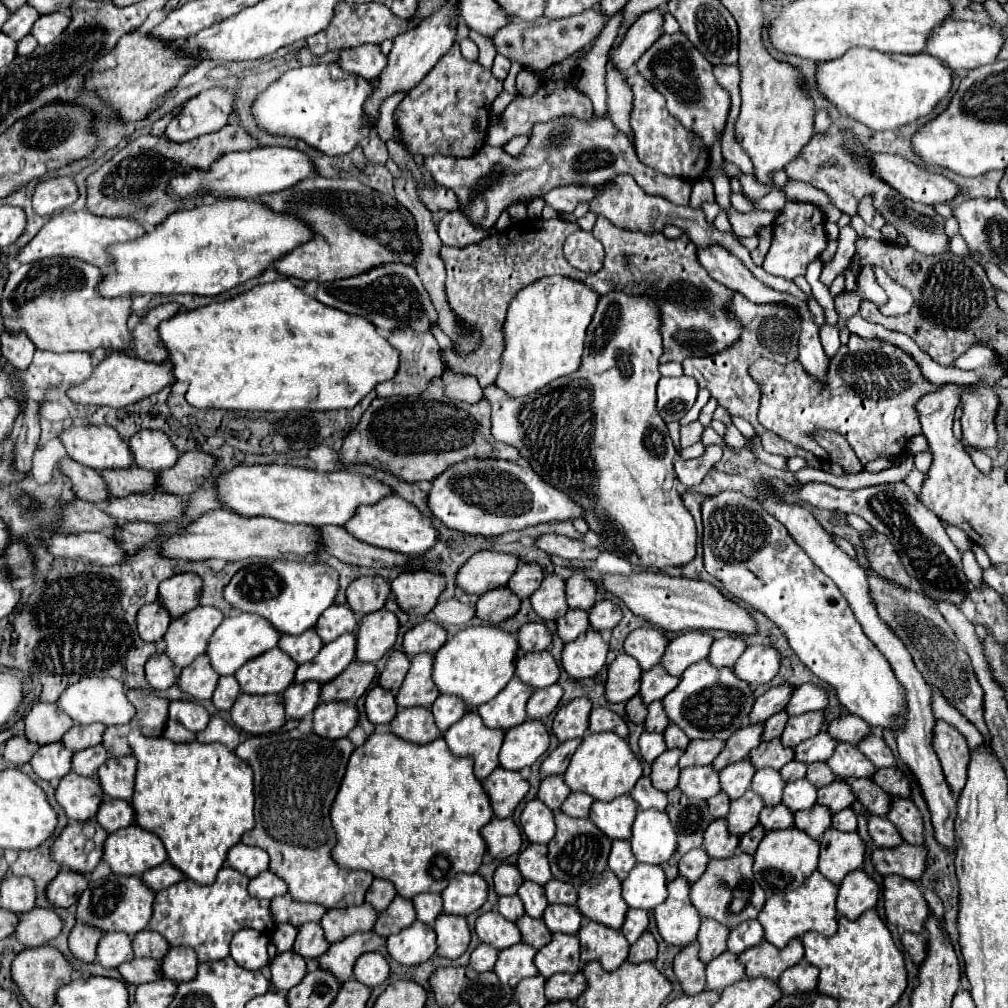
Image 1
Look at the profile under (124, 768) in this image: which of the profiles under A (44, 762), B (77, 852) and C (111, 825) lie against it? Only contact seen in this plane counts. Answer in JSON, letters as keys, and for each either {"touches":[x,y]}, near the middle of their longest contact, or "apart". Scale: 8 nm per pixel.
{"A":"apart","B":"apart","C":{"touches":[117,799]}}

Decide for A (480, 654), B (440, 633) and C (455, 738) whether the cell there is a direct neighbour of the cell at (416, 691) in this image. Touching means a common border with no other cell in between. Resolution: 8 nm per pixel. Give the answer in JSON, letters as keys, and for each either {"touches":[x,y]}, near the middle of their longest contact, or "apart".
{"A":{"touches":[432,676]},"B":{"touches":[421,653]},"C":"apart"}

